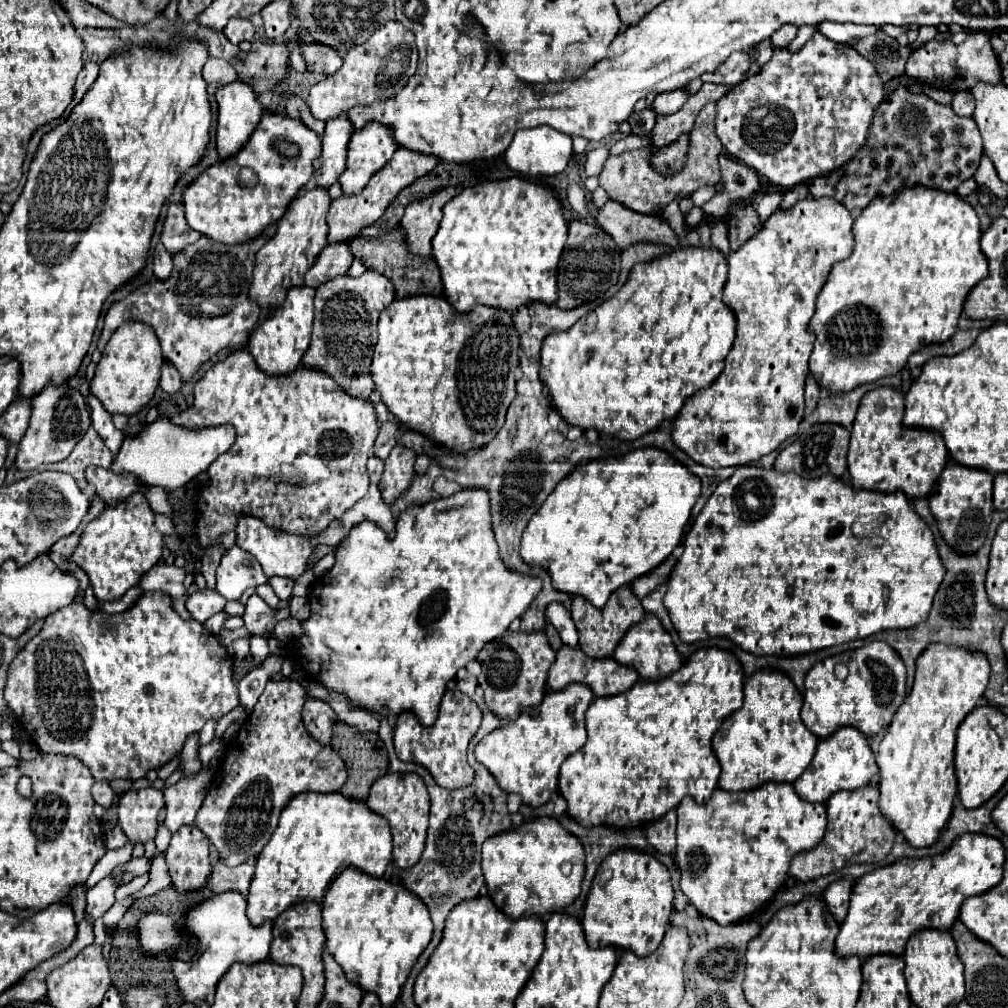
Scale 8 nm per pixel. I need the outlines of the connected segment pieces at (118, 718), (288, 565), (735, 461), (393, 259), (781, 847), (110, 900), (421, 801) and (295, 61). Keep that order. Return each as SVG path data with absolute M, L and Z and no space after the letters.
M144 592L138 602L114 616L106 616L104 612L92 612L84 604L74 602L70 608L62 608L62 612L54 612L54 616L48 616L44 620L42 630L18 652L16 660L10 664L8 672L8 684L4 690L4 698L8 706L14 710L18 720L24 724L26 732L32 736L36 746L40 748L42 754L62 754L62 756L74 756L78 758L84 766L90 768L90 774L94 780L138 780L146 778L146 772L162 768L166 762L176 758L184 742L190 734L198 734L202 726L208 720L220 720L224 714L232 712L238 706L238 688L232 678L232 656L228 654L226 648L216 642L216 636L206 632L206 630L192 630L190 622L182 620L174 610L172 610L172 600L166 596L166 592Z
M240 516L236 526L236 546L250 552L262 566L264 574L268 578L272 576L286 576L286 578L298 578L306 570L306 560L312 554L314 538L300 538L276 528L268 528L262 524L262 520L252 516Z
M808 196L792 210L776 210L752 240L728 254L728 280L722 300L736 316L736 340L718 380L686 400L672 428L672 442L694 462L710 468L746 466L796 434L804 418L804 382L814 346L814 334L808 334L808 322L814 316L818 292L832 264L846 260L854 248L852 222L850 212L836 200Z
M354 238L350 240L350 252L354 258L362 260L368 270L376 270L390 278L390 282L396 288L396 298L402 300L404 296L416 296L416 294L428 294L428 296L442 296L442 280L438 266L434 264L432 258L420 258L408 252L404 240L364 240L364 238Z
M768 782L768 784L762 784L756 790L746 790L746 792L738 792L738 794L732 794L732 792L716 788L712 792L710 800L706 804L702 804L702 806L696 804L690 796L686 796L680 802L676 814L678 814L678 830L676 830L678 846L676 846L676 852L674 852L674 860L676 860L676 866L678 866L680 874L682 874L682 878L680 878L680 890L684 892L684 896L688 898L688 902L700 912L700 916L710 918L710 920L718 922L720 926L742 922L748 916L752 916L764 902L768 902L778 892L778 888L784 884L784 880L788 878L788 868L790 868L792 858L796 854L800 854L800 852L806 852L806 850L812 850L814 846L818 846L818 842L824 838L824 830L826 830L826 806L824 804L806 804L806 802L802 802L796 796L792 784L776 784L776 782Z
M112 876L100 880L94 888L88 890L86 894L86 918L94 924L98 918L102 918L106 914L106 910L114 904L114 880Z
M386 774L372 784L366 804L372 812L380 814L390 824L392 842L394 842L394 864L398 868L414 866L420 860L424 850L426 830L428 830L428 812L430 812L428 790L422 778L418 774Z
M289 42L288 48L290 48L290 52L291 52L290 61L293 69L301 73L306 72L308 70L308 65L302 56L298 44L296 42Z

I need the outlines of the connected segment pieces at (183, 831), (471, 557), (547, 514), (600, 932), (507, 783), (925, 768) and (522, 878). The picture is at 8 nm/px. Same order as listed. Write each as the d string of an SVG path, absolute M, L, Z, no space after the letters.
M196 826L180 828L166 850L166 864L172 876L172 886L178 892L202 888L210 874L210 842Z
M462 490L452 494L450 498L440 498L430 504L424 504L422 508L408 508L398 524L396 524L396 536L394 540L388 540L386 534L370 522L360 522L356 524L350 534L340 542L336 550L336 562L334 566L318 580L312 584L308 602L310 602L310 618L302 622L304 634L294 642L294 648L290 648L290 656L294 660L294 670L302 670L310 674L314 680L318 680L326 690L344 694L350 706L362 708L374 714L384 714L384 716L398 716L402 712L412 712L418 722L426 728L430 728L436 722L438 716L438 706L440 700L446 692L446 686L450 680L456 678L458 670L464 668L470 660L476 660L478 652L498 636L502 636L512 620L522 618L526 608L536 600L542 582L538 578L530 578L518 572L508 570L500 560L498 560L498 544L494 544L494 534L490 532L490 502L486 492L482 490Z
M642 448L620 458L592 460L574 468L574 472L554 488L550 500L530 518L522 536L520 556L528 566L546 564L554 590L582 596L590 600L592 606L604 608L612 592L650 572L672 554L684 536L690 510L698 498L700 480L664 450Z
M614 852L606 858L606 864L598 868L594 884L590 888L582 928L590 948L620 948L630 950L638 958L650 956L662 942L672 912L672 882L664 864L654 856L640 852Z
M570 684L562 692L548 692L538 708L528 708L514 724L504 724L490 736L484 736L474 756L506 794L520 794L524 804L538 808L556 792L560 764L586 742L584 712L590 702L590 690L582 688L582 684Z
M930 644L918 658L910 696L902 708L898 708L898 716L894 716L880 742L876 756L880 768L878 808L914 848L932 846L950 818L958 792L954 776L956 730L980 702L988 676L990 664L984 656L978 656L978 652Z
M536 818L524 822L518 830L496 834L482 844L482 874L488 896L496 908L512 920L562 912L580 894L584 876L582 844L578 844L558 820Z

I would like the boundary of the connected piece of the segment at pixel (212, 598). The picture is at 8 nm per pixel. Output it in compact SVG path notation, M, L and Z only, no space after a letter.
M216 590L194 592L186 598L186 610L196 622L206 622L210 616L222 612L224 606L226 606L226 600L222 600L222 596L218 596Z

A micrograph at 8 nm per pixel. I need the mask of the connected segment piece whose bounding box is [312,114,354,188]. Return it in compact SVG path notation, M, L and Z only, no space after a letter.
M344 114L326 122L322 136L322 156L314 162L314 188L330 188L346 170L346 146L354 128L346 124Z

